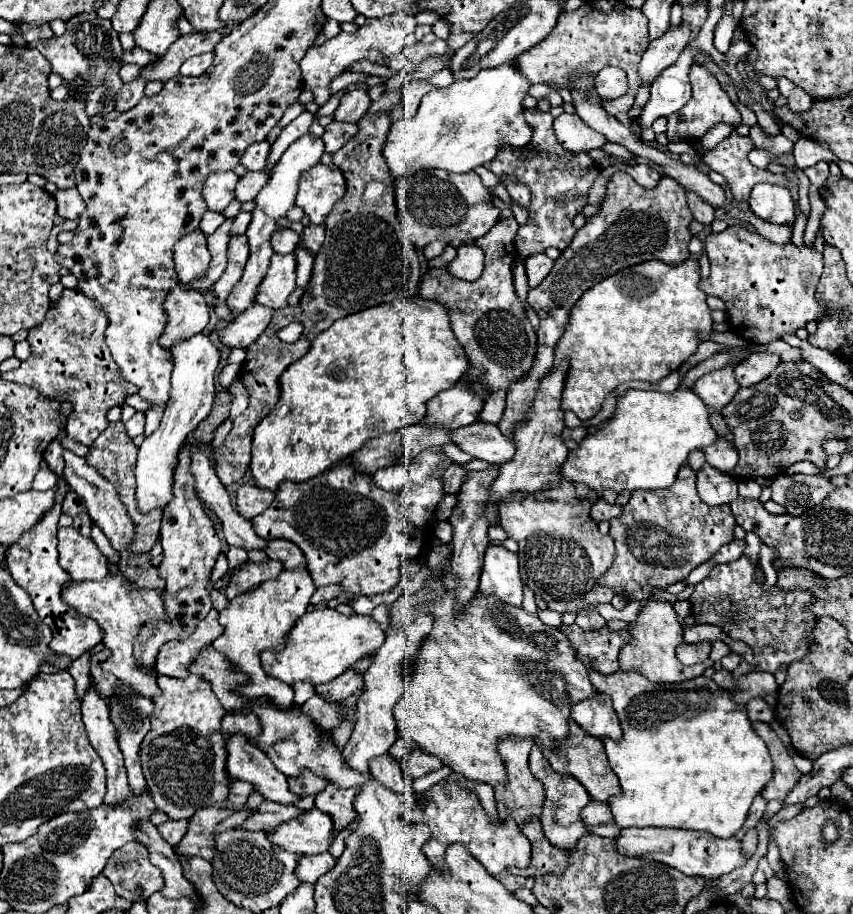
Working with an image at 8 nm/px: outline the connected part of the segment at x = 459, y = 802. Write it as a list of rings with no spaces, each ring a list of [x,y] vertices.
[[[457,783],[449,785],[433,785],[421,795],[423,805],[415,807],[407,819],[413,823],[425,823],[431,829],[431,839],[425,843],[423,851],[427,859],[433,863],[437,871],[445,871],[445,849],[453,843],[463,845],[481,865],[485,865],[487,873],[497,877],[509,867],[526,868],[531,860],[531,843],[521,835],[515,823],[499,823],[493,825],[487,813],[483,811],[477,795],[459,787]]]

